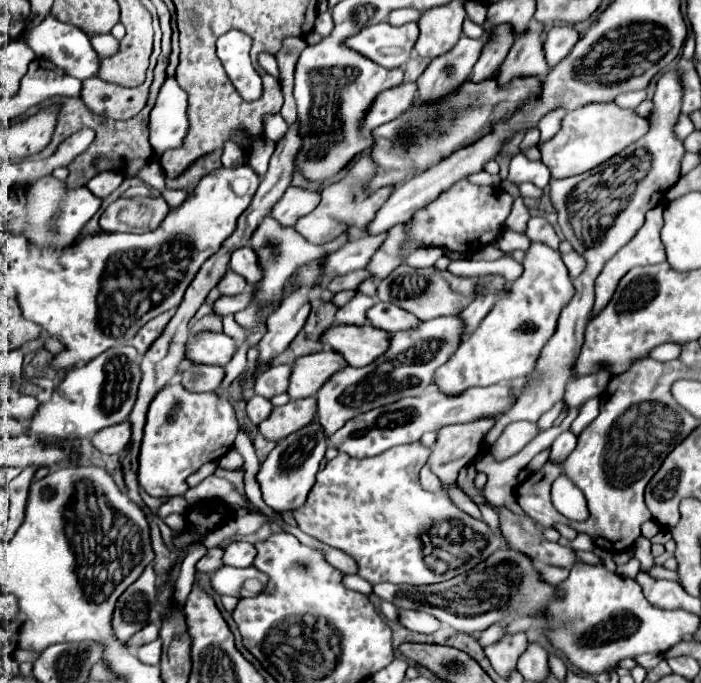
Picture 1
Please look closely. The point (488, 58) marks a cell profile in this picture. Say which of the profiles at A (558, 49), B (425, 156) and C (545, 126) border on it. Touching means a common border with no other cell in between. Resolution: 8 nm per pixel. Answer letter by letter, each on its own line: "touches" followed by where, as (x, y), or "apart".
A: apart
B: touches (482, 81)
C: apart

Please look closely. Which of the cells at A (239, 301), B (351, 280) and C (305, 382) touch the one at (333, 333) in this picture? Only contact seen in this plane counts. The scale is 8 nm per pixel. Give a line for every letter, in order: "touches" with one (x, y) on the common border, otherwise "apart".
A: apart
B: apart
C: touches (342, 355)

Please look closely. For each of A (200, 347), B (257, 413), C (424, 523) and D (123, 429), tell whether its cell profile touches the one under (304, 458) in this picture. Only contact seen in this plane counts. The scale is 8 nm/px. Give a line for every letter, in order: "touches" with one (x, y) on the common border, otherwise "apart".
A: apart
B: apart
C: touches (307, 495)
D: apart

